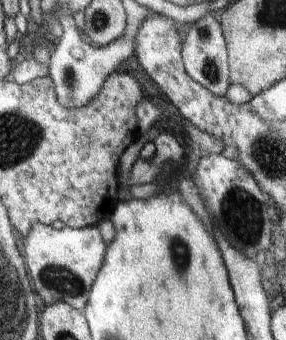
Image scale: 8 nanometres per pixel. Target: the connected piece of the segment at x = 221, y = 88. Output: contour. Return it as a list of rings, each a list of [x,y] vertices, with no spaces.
[[[211,16],[197,20],[185,34],[185,40],[181,44],[181,58],[183,58],[183,68],[191,80],[195,80],[197,84],[201,84],[205,90],[209,90],[219,98],[225,96],[229,88],[229,64],[227,64],[227,46],[221,32],[221,24],[217,24]]]

